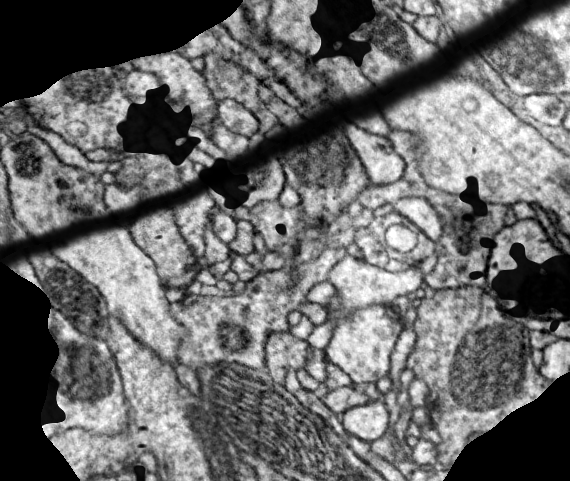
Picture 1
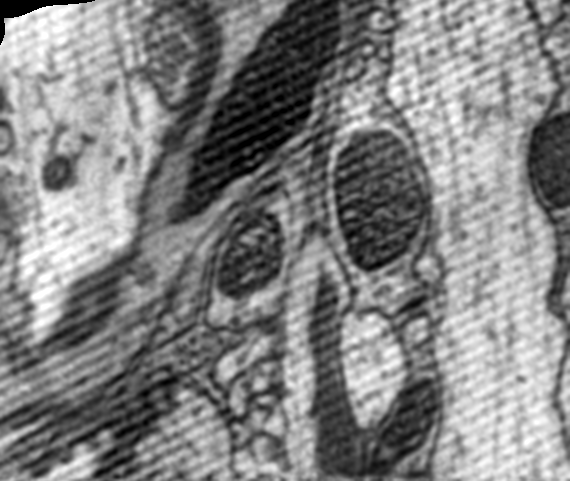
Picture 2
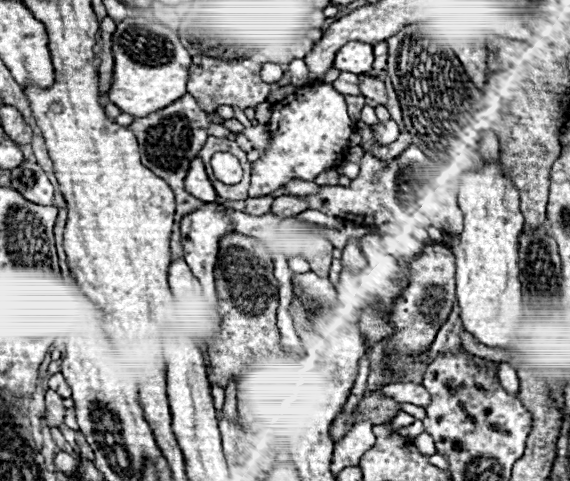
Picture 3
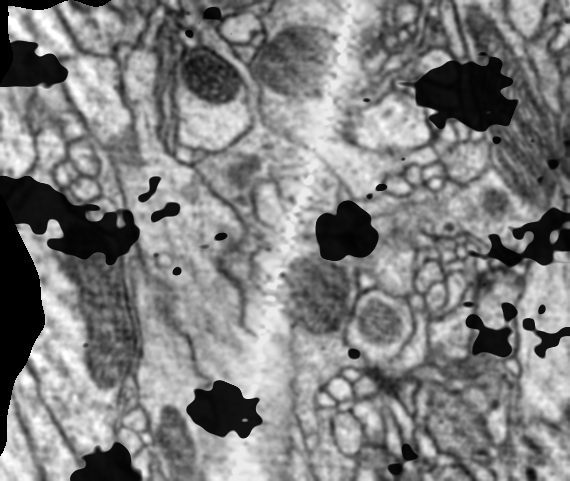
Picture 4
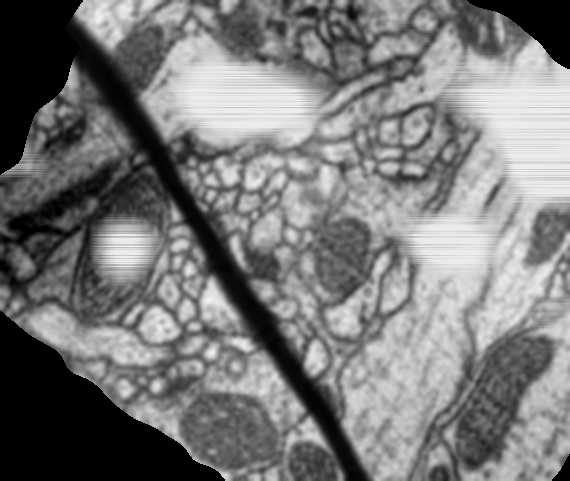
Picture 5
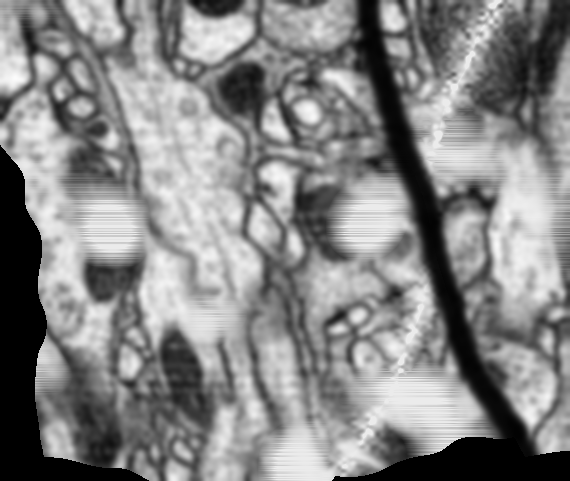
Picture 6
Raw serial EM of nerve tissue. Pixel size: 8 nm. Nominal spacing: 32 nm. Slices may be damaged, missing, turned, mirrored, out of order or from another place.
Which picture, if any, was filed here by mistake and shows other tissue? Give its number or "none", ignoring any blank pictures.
2

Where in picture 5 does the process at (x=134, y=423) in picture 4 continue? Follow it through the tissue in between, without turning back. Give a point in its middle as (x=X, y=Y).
(x=556, y=290)

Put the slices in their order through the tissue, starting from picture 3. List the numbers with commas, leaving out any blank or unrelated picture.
3, 5, 6, 1, 4

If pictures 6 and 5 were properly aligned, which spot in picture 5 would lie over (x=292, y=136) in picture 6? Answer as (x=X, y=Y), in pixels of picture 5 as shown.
(x=309, y=345)

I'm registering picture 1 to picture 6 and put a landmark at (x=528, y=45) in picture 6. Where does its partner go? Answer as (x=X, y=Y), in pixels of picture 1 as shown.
(x=232, y=441)

